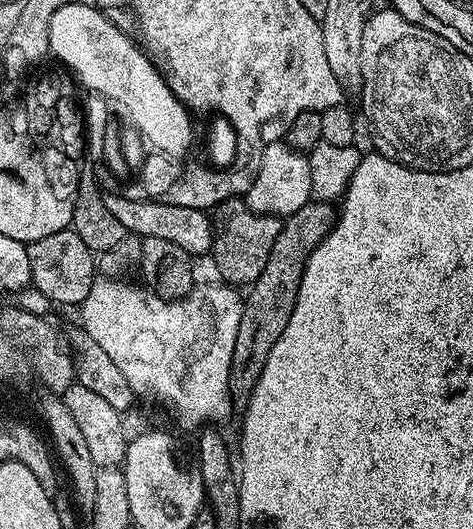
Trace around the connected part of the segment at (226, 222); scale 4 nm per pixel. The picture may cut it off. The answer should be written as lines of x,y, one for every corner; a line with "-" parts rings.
244,197
228,198
213,207
211,211
211,221
213,224
213,249
211,259
217,265
217,270
222,279
234,288
248,288
255,280
259,280
259,272
267,264
271,256
271,248
275,248
275,240
281,231
282,219
276,214
260,214
249,207
248,201

